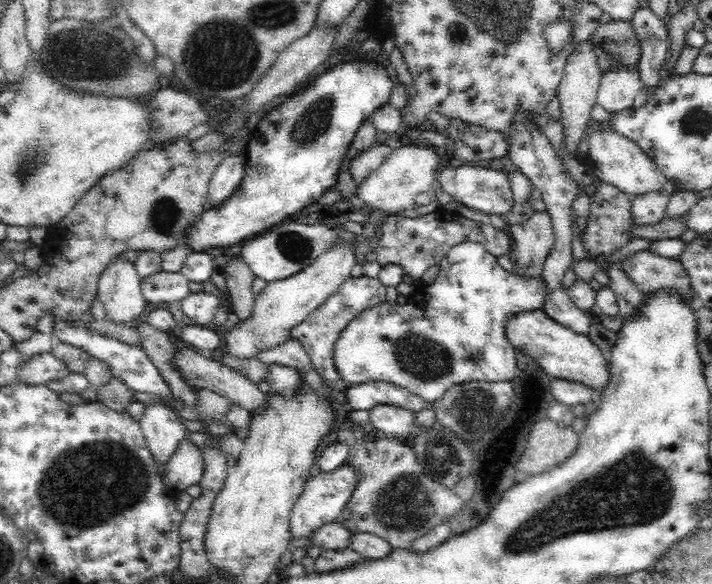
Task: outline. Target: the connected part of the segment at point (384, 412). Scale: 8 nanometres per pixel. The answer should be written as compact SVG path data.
M379 405L370 410L372 428L380 430L386 438L405 441L415 433L416 411L404 407Z

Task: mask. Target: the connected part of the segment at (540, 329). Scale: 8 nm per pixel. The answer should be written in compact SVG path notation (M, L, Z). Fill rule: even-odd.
M542 309L522 312L509 321L507 334L514 348L537 362L548 376L579 382L594 393L597 399L610 387L610 361L588 335L577 334L549 318Z

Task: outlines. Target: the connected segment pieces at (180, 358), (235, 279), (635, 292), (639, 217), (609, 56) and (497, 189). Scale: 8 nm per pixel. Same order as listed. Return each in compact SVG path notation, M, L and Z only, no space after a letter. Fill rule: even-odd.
M183 345L178 347L174 357L178 361L178 367L180 367L184 379L194 388L209 389L250 413L254 410L264 410L271 404L271 396L263 386L254 384L250 379L234 372L222 362L199 355L192 346Z
M239 255L230 261L219 278L226 279L229 296L234 301L232 313L238 317L240 323L245 324L252 319L254 313L256 296L253 293L254 273Z
M612 262L606 268L608 274L608 289L615 293L618 300L620 315L626 319L630 318L632 314L638 312L637 308L644 304L645 294L643 294L638 286L635 286L634 280L629 276L628 272L623 270L621 262Z
M661 190L629 196L629 219L634 225L649 225L664 219L662 215L671 195Z
M612 20L601 24L590 43L602 73L618 68L634 70L642 59L641 38L626 21Z
M475 164L449 166L435 174L435 188L444 194L450 194L455 202L478 210L482 214L508 214L514 206L514 195L510 188L508 176L496 169L478 167Z

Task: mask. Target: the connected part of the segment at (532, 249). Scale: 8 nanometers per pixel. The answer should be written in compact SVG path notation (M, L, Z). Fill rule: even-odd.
M536 211L522 222L508 223L517 244L518 276L543 278L543 264L554 245L554 229L548 211Z

